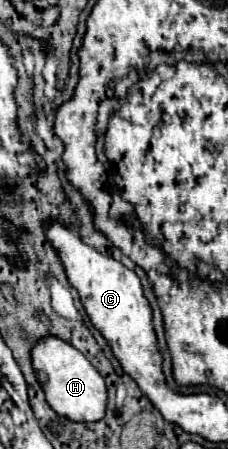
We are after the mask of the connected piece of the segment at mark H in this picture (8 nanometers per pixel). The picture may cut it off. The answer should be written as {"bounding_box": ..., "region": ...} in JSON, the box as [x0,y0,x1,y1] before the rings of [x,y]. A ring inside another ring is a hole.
{"bounding_box":[32,336,106,422],"region":[[[44,336],[32,346],[32,368],[36,378],[46,394],[46,402],[52,406],[54,412],[66,416],[74,422],[96,422],[104,418],[106,412],[106,384],[98,370],[88,362],[88,358],[78,352],[70,342]]]}

